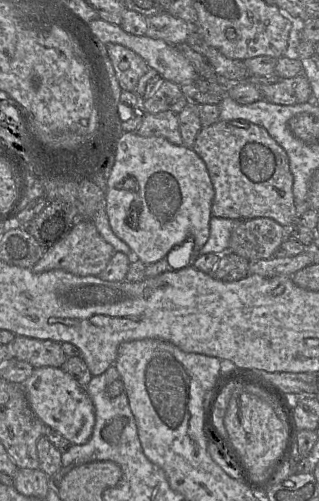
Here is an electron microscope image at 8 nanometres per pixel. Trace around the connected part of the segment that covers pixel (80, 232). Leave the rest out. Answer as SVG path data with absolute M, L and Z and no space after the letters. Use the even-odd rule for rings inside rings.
M92 220L78 221L68 234L46 249L42 258L33 266L34 273L61 269L76 276L98 276L108 265L115 249L99 234Z

